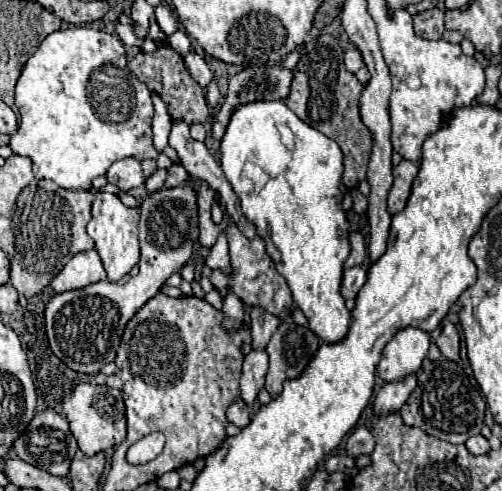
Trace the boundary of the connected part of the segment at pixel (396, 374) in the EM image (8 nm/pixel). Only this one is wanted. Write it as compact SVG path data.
M418 327L400 329L392 341L382 349L378 373L384 381L398 381L410 373L416 373L428 353L430 337Z

